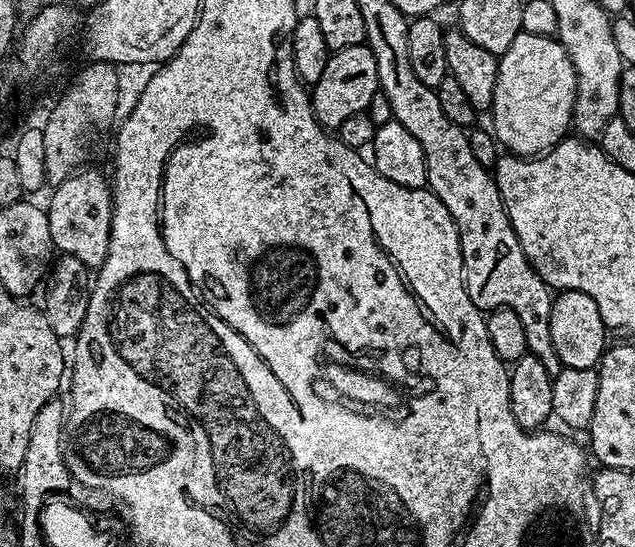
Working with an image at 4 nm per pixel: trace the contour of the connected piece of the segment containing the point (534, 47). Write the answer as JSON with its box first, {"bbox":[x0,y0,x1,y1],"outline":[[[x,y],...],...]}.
{"bbox":[490,31,576,157],"outline":[[[521,31],[499,61],[490,112],[490,131],[497,144],[505,152],[525,157],[551,151],[569,134],[576,104],[576,74],[566,49],[559,38]]]}

